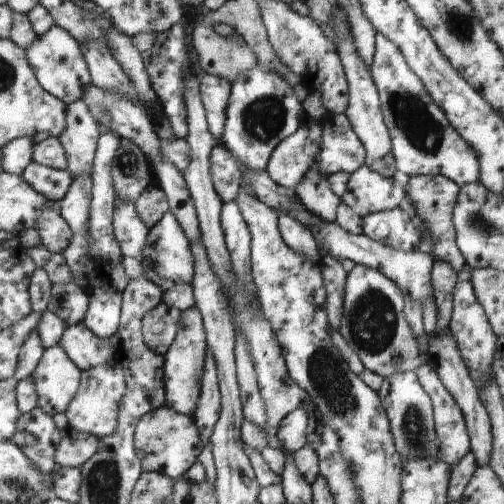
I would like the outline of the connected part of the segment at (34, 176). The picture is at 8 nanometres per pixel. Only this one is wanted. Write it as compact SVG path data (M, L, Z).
M31 161L22 172L24 181L47 200L59 202L64 199L73 182L67 170L50 168Z

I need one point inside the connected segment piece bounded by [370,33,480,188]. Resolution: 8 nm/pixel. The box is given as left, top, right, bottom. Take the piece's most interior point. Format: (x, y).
(423, 143)

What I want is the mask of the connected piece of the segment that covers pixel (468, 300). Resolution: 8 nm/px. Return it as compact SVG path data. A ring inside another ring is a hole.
M467 265L458 273L458 282L456 282L456 288L454 288L454 292L452 293L454 302L449 328L450 332L452 332L452 338L458 344L458 350L460 350L462 360L468 366L468 372L470 372L472 380L476 382L476 387L480 389L486 382L490 382L490 374L493 373L492 365L494 354L496 354L497 350L498 338L494 335L483 307L478 302L476 294L474 294L470 276L472 276L472 268Z

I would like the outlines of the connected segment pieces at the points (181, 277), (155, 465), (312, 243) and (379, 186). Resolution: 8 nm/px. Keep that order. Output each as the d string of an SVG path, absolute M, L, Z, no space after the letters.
M166 212L160 222L149 230L149 242L140 260L144 268L144 277L156 284L163 292L170 290L176 284L191 285L195 269L190 240L186 238L178 218L172 212Z
M165 405L142 416L135 428L134 451L140 458L142 471L158 472L172 478L183 476L198 461L204 444L192 416L185 416Z
M281 213L278 229L282 234L282 239L286 242L286 246L290 246L294 252L300 252L300 254L312 258L312 262L322 258L314 234L302 222L294 220L288 214Z
M364 164L350 175L341 200L364 219L368 214L399 207L406 194L407 188L402 184L373 172Z

